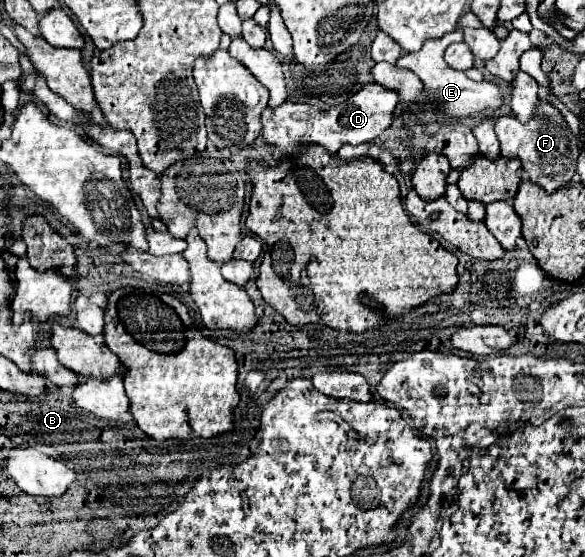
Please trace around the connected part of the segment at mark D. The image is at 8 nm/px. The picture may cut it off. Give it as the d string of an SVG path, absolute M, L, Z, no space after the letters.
M371 82L365 84L359 92L349 96L345 102L329 108L327 112L321 112L315 106L309 104L295 104L295 102L285 102L279 108L265 108L261 114L263 122L263 138L277 146L279 152L291 154L295 152L297 146L301 144L321 144L325 146L331 154L335 154L341 144L361 144L361 142L371 142L377 138L395 118L395 106L399 102L399 92L381 88L379 84Z

